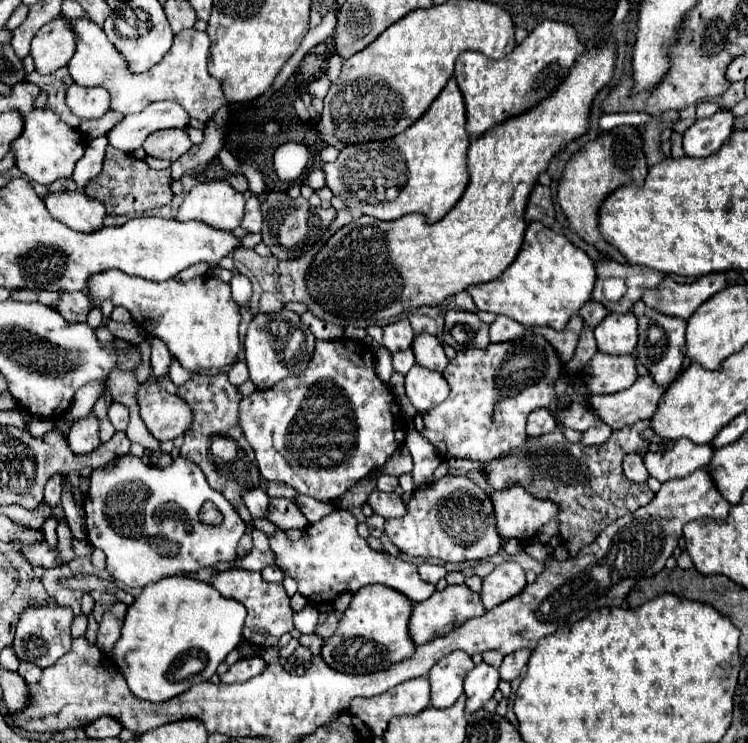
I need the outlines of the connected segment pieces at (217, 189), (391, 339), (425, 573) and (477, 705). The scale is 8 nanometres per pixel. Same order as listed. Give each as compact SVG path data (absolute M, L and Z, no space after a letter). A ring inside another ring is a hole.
M209 181L195 185L177 215L179 221L205 221L213 227L233 231L243 221L245 197L227 181Z
M401 319L397 323L389 323L383 327L383 341L381 343L393 353L409 349L413 339L415 339L415 333L411 329L409 319Z
M423 563L423 565L419 565L419 575L421 575L421 579L423 581L427 581L427 583L437 583L439 579L443 579L445 575L447 575L447 571L445 571L445 567L443 565L431 565L431 563Z
M487 663L475 665L475 669L465 679L465 713L471 715L483 707L485 701L493 697L499 683L499 671Z

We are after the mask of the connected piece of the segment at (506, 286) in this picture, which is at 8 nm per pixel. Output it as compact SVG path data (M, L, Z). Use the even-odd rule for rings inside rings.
M529 223L525 241L515 261L493 281L471 285L467 291L479 311L491 311L519 321L525 327L547 325L563 331L569 317L589 301L595 285L595 267L589 255L567 241L565 235L543 227L543 223Z

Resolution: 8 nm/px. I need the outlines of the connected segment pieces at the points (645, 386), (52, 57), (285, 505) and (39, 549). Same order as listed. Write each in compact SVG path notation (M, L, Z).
M637 377L637 381L615 395L591 395L591 411L611 429L623 429L643 419L651 419L665 387L651 387L651 379Z
M55 17L43 25L31 43L31 55L39 73L53 73L65 67L75 53L75 31L67 19Z
M269 499L267 519L283 531L305 529L309 525L293 499Z
M43 541L43 543L39 543L39 545L35 545L35 547L19 547L19 545L15 545L25 557L27 557L27 561L31 563L31 565L35 565L35 567L43 567L43 569L47 569L47 567L57 567L59 563L55 563L55 551L57 549L51 549L49 545L47 545L47 541Z

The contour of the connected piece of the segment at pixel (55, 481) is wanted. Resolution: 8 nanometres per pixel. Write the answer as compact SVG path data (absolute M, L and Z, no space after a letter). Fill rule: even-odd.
M53 475L45 485L45 503L49 507L61 507L61 475Z

